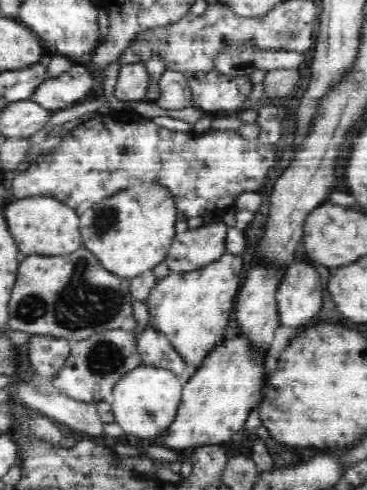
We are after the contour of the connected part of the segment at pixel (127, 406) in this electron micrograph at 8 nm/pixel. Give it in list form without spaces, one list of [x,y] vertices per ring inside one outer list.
[[[144,363],[139,368],[129,370],[122,380],[115,384],[108,401],[117,424],[121,424],[125,433],[155,440],[165,436],[167,430],[171,429],[171,424],[175,421],[182,404],[183,386],[185,380],[170,370],[154,368]]]

